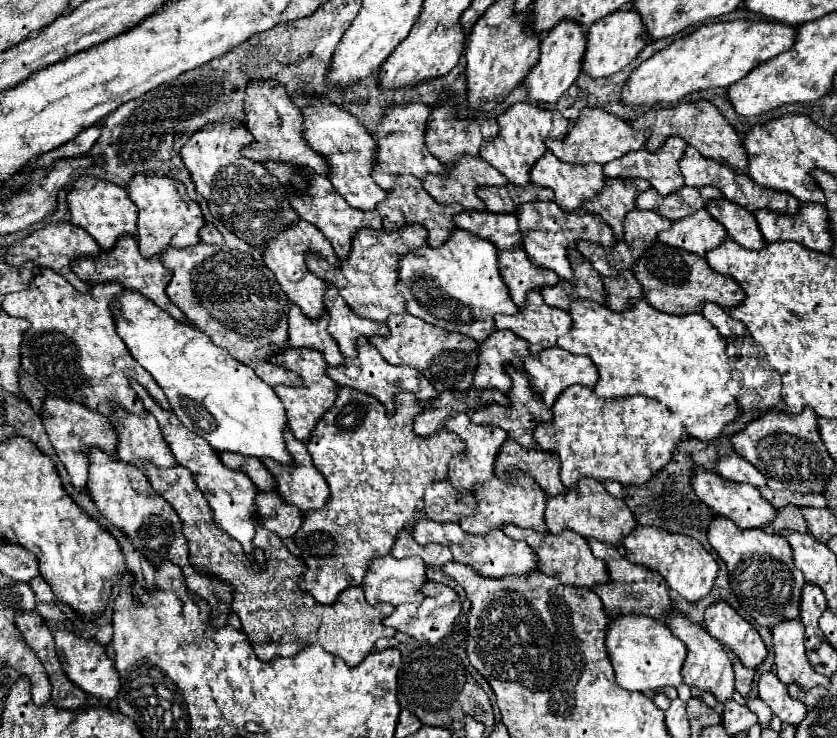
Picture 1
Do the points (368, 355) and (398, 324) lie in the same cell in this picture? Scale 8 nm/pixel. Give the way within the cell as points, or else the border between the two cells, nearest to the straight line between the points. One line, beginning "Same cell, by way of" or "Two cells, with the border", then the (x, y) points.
Two cells, with the border (369, 338), (371, 345), (377, 348), (377, 351), (381, 353), (387, 363), (394, 366), (407, 366), (417, 369), (431, 382), (436, 392), (440, 394)

